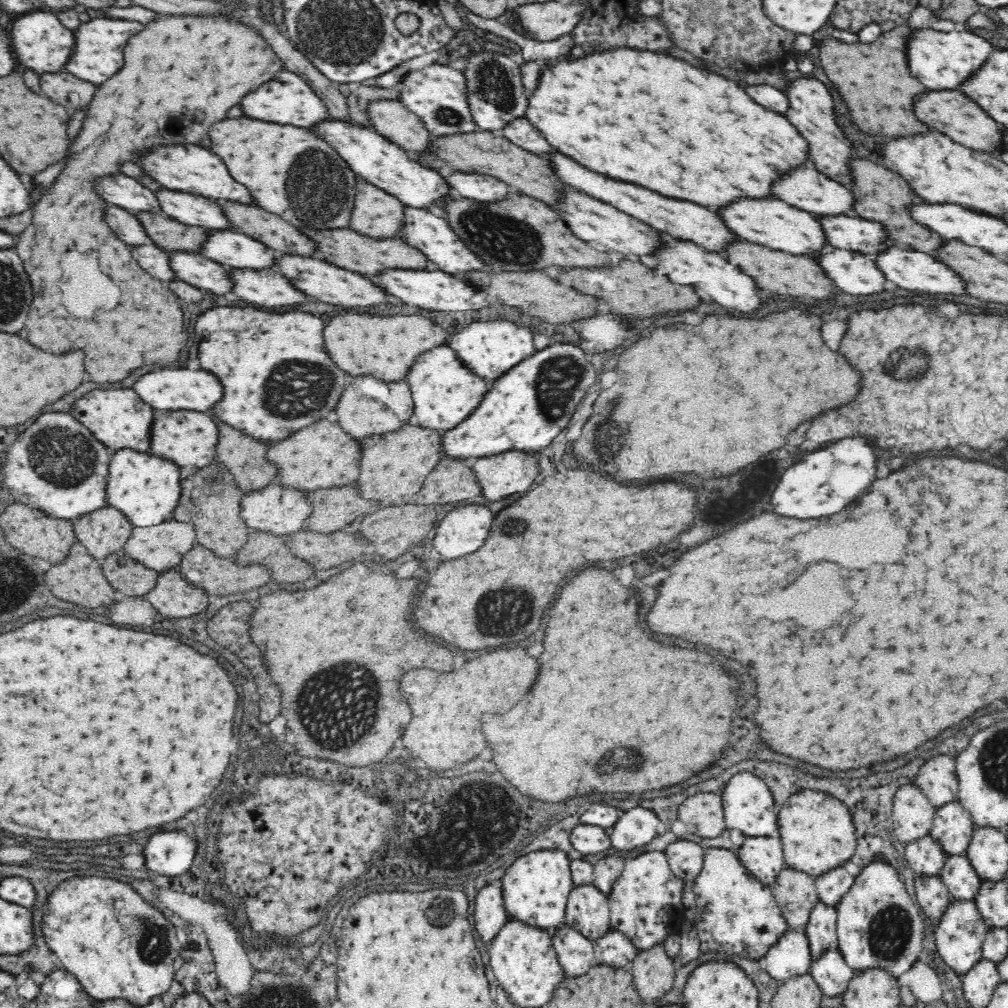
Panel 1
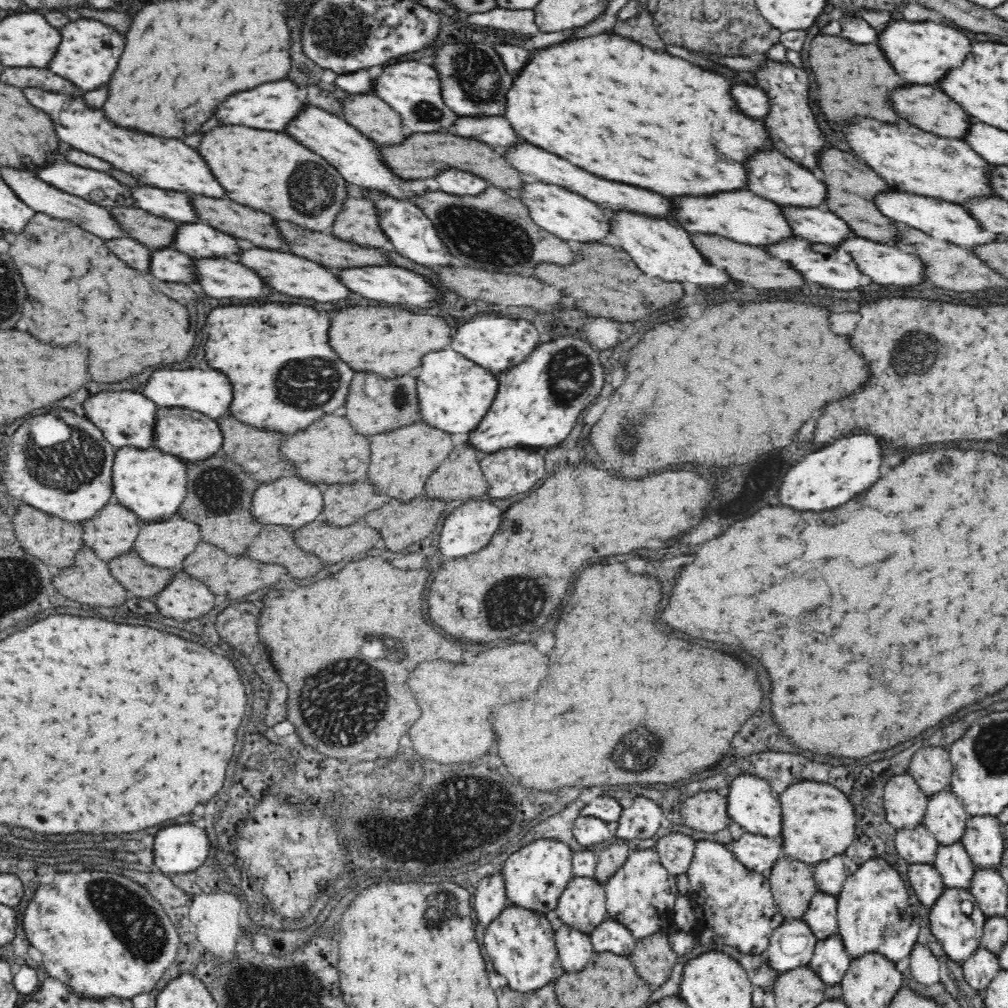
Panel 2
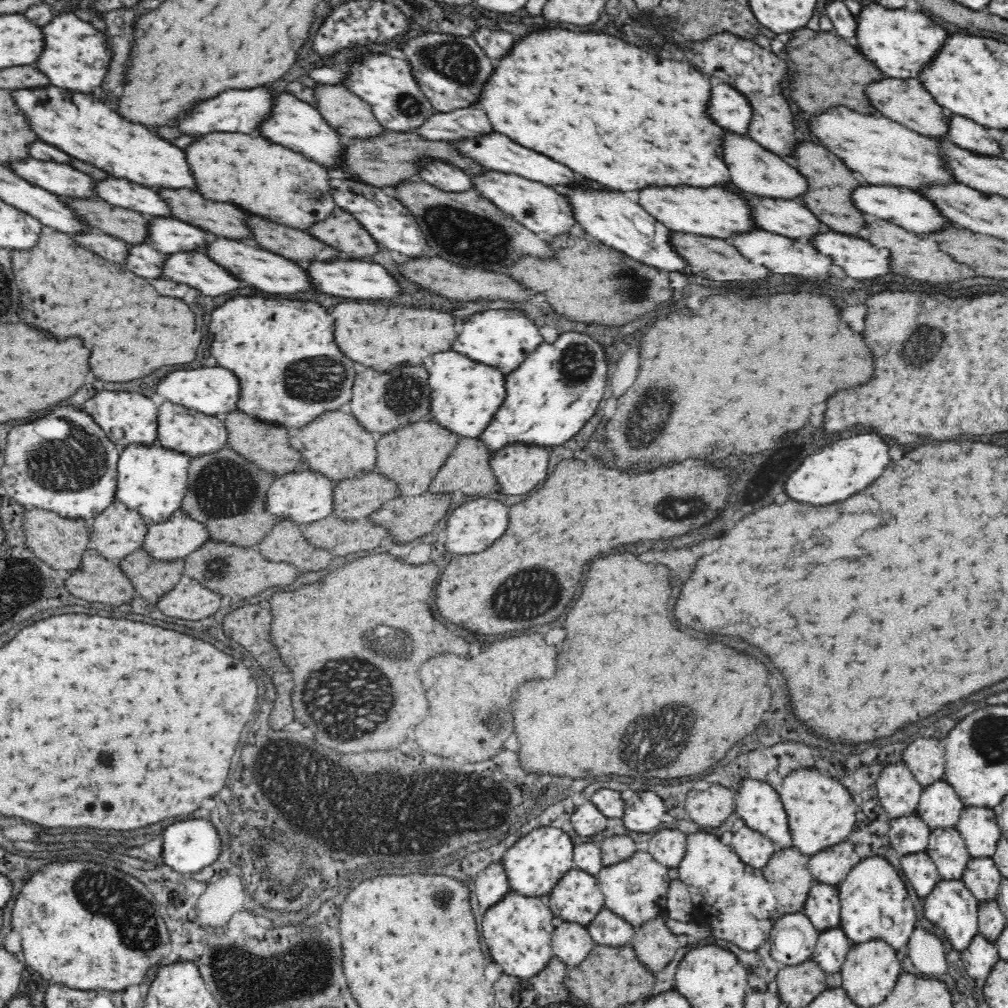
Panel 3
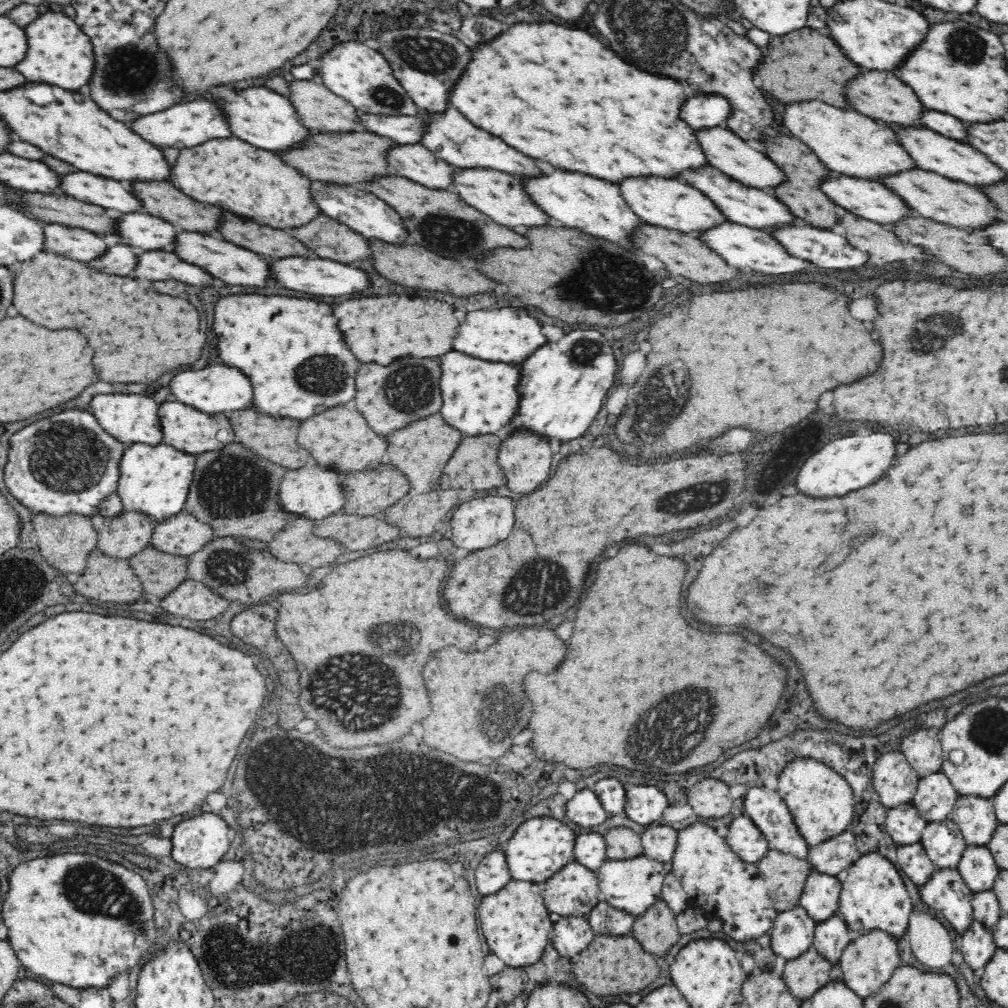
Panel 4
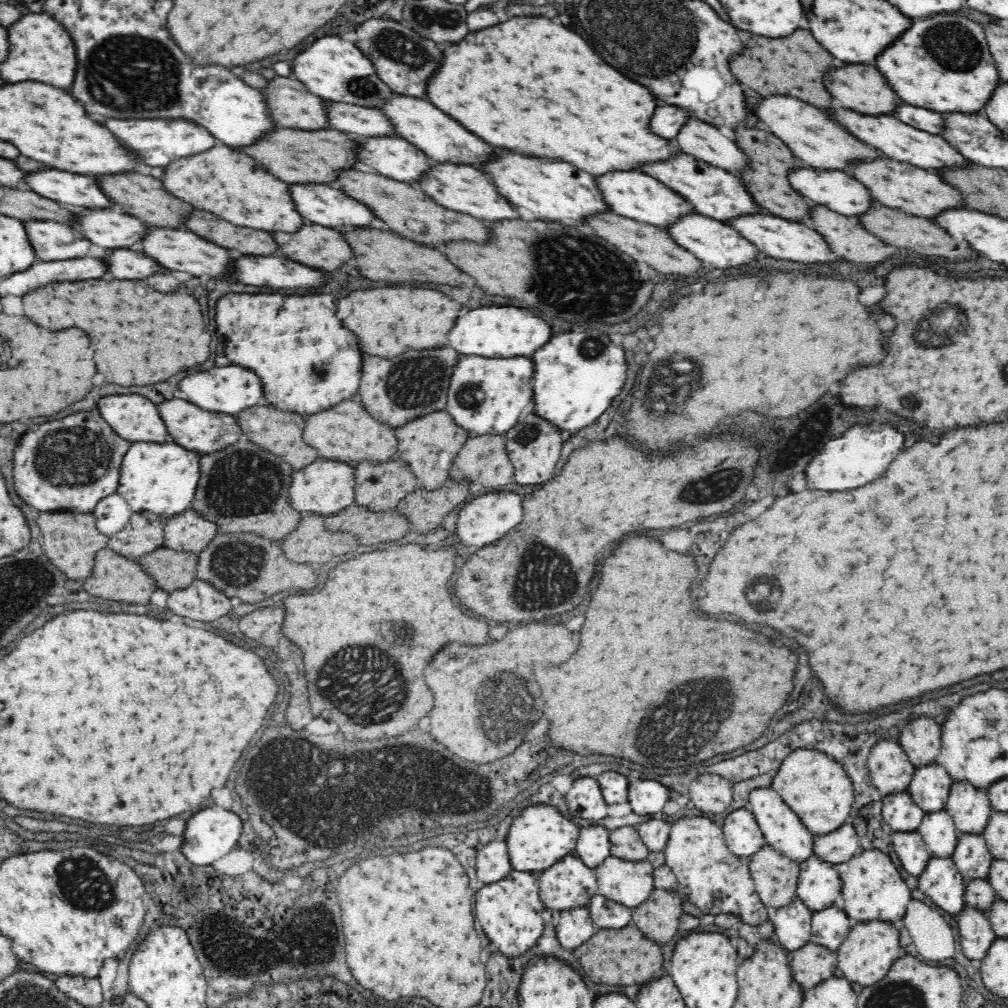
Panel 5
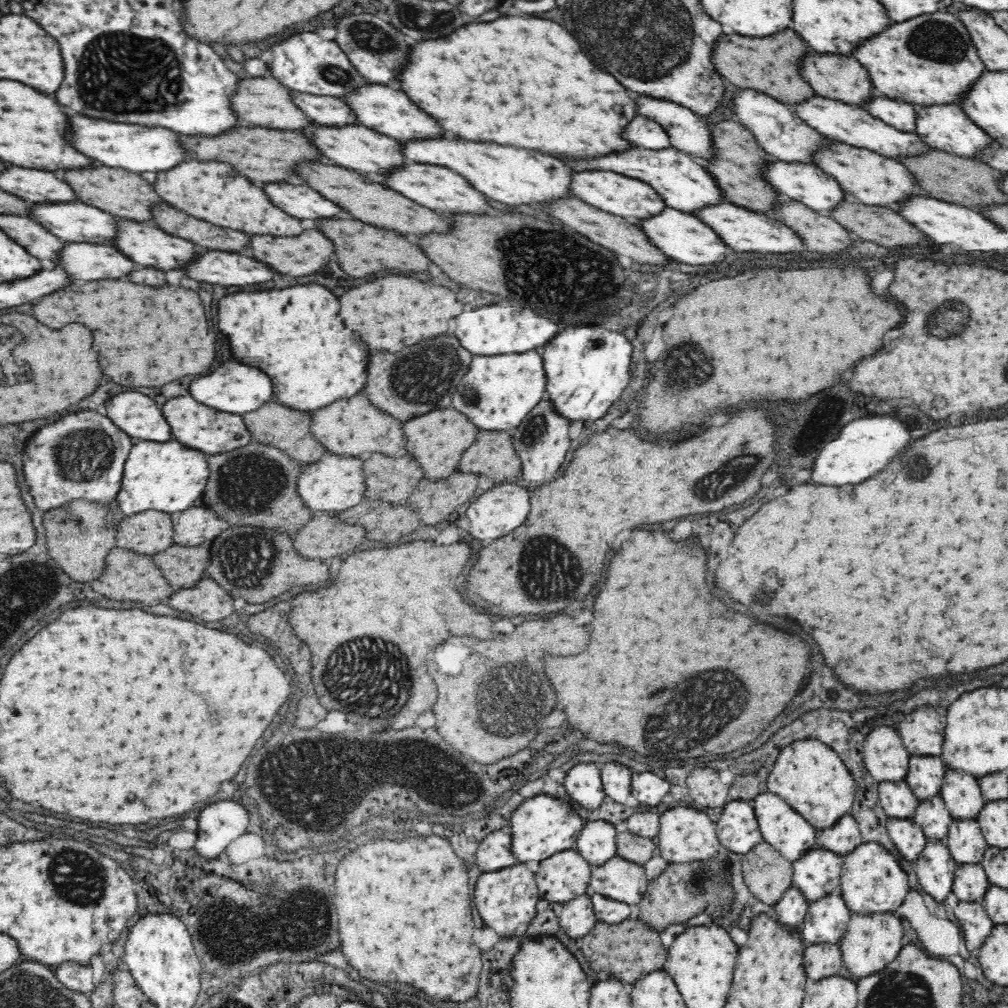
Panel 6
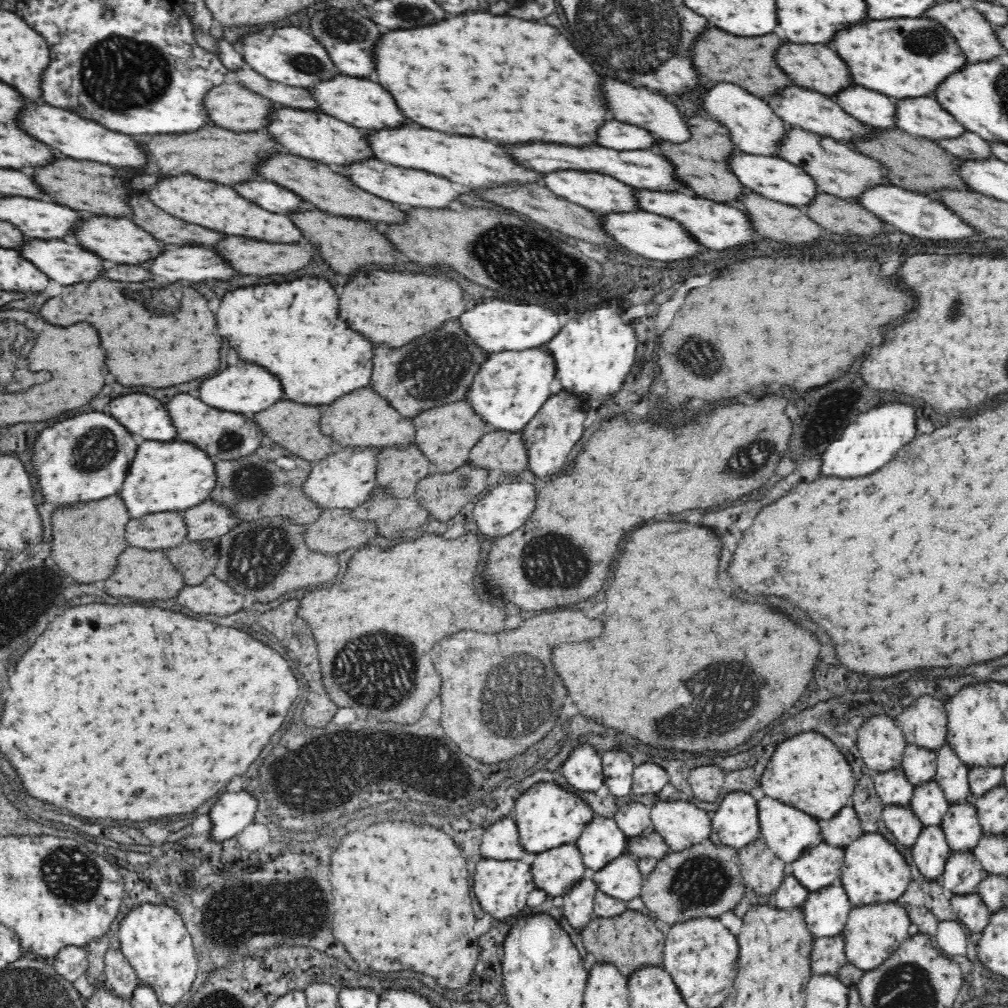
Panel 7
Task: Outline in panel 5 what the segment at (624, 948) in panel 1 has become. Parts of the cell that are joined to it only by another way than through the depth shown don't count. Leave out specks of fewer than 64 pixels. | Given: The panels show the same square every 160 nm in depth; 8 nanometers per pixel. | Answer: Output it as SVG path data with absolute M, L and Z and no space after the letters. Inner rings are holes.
M597 895L587 907L598 929L620 930L632 924L633 909Z

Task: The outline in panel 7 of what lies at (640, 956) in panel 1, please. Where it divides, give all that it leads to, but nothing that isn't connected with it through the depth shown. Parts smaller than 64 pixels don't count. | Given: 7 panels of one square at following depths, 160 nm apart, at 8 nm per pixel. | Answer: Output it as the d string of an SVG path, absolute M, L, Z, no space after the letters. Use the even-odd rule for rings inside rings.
M710 839L682 852L668 852L646 878L641 900L660 922L678 924L694 918L716 918L730 912L744 896L738 850L716 845Z

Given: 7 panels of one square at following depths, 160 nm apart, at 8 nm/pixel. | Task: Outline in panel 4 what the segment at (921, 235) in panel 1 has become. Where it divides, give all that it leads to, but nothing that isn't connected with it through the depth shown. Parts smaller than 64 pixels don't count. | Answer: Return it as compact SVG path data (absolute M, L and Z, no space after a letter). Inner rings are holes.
M770 134L764 152L788 175L788 182L780 184L770 192L778 196L778 199L784 201L792 209L792 213L797 216L800 223L821 229L839 230L840 218L842 218L840 214L844 210L840 210L840 205L822 189L822 182L826 178L836 176L836 173L824 165L824 161L820 159L818 153L814 152L810 145L804 144L798 137L790 138L778 134Z

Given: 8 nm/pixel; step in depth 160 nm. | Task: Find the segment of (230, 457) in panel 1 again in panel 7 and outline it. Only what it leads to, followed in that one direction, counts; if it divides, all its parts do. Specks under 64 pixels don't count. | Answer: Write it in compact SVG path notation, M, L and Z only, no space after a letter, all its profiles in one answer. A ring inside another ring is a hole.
M280 400L280 402L272 404L270 408L254 414L254 420L260 426L260 430L264 430L264 436L274 440L282 448L290 450L292 454L302 456L304 460L310 460L310 462L322 460L324 456L328 456L332 452L330 440L326 440L326 436L322 436L318 432L318 420L320 420L318 408L306 408L300 404L290 404L288 400Z

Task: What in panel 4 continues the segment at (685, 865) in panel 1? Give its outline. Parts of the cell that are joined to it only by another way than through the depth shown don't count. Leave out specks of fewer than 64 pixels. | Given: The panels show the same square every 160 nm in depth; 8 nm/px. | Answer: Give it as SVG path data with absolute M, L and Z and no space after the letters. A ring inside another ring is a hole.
M666 824L648 826L641 834L643 854L661 863L670 862L678 846L678 832Z

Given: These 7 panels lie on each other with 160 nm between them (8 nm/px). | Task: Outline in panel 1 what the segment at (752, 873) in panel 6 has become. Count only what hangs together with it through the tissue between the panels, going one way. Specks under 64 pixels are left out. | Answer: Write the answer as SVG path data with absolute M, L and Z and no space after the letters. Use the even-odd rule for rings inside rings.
M786 866L770 888L789 928L805 928L819 902L815 878Z

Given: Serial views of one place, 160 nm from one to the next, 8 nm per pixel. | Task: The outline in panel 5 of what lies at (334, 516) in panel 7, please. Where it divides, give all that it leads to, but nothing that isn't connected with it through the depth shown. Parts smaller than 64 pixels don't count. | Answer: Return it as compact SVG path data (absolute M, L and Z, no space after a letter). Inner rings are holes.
M302 514L298 519L297 527L286 535L282 540L282 550L284 556L292 562L300 562L300 564L326 564L330 562L334 556L345 554L350 548L355 548L356 538L349 533L328 532L324 528L325 517L314 514Z

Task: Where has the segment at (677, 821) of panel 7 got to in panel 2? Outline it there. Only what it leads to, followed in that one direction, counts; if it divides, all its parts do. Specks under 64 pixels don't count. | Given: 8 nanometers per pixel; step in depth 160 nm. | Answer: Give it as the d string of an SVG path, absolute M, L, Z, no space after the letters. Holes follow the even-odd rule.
M708 840L695 841L687 875L691 884L688 896L702 922L698 926L712 930L715 945L724 944L756 956L767 950L772 932L786 920L776 906L767 876L748 872L730 847Z

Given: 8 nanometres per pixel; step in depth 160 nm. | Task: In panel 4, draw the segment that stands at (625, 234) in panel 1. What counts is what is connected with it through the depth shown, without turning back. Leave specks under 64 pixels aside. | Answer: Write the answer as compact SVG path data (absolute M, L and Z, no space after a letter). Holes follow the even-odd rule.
M462 170L462 176L454 176L454 190L460 197L466 198L468 204L474 204L482 213L492 217L504 226L523 230L525 228L542 228L550 224L550 215L524 190L524 182L506 172L490 170Z

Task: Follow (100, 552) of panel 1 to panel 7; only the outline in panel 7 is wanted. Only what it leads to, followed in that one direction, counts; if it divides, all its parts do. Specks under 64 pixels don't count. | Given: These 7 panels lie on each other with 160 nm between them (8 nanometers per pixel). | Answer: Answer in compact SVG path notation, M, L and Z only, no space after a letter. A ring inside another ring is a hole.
M157 512L130 520L126 526L126 542L144 550L166 550L178 546L186 536L186 524L180 514Z

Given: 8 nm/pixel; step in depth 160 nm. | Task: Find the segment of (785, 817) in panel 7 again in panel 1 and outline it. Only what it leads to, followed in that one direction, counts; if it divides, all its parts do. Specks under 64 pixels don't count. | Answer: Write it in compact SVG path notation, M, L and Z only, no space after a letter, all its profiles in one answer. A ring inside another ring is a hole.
M740 772L730 778L722 792L723 814L725 818L725 828L730 831L741 832L747 837L769 836L778 837L779 828L777 825L777 816L774 814L774 804L768 786L756 778L750 772Z

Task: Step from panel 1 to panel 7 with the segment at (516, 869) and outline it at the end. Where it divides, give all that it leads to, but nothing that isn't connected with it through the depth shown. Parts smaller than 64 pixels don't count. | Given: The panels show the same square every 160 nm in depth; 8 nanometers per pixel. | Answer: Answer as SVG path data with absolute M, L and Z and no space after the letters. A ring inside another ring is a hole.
M542 782L524 792L518 798L512 814L522 850L536 855L552 850L552 848L574 843L582 829L594 817L592 808L584 800L554 782L548 782L548 784Z

